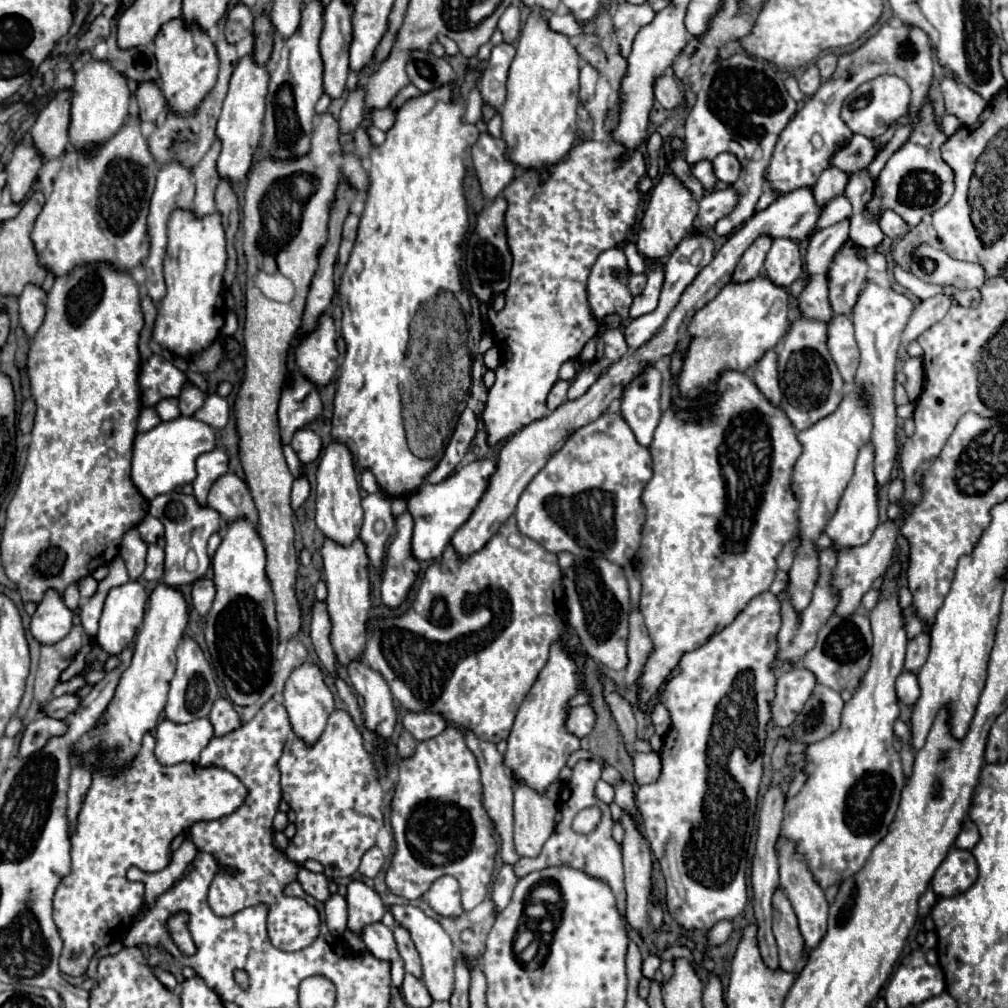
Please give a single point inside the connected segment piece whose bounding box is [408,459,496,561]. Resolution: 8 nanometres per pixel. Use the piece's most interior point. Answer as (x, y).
(439, 510)

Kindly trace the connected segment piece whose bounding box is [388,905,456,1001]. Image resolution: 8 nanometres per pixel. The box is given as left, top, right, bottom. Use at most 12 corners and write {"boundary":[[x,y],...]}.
{"boundary":[[412,905],[388,907],[412,933],[422,981],[434,1001],[454,987],[454,945]]}

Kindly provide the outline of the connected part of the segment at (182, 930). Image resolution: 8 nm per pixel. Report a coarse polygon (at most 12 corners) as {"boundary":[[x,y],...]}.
{"boundary":[[188,913],[168,917],[168,933],[182,955],[194,955]]}

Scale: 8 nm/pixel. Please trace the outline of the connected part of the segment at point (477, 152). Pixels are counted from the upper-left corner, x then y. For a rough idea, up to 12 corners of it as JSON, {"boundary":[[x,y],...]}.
{"boundary":[[488,133],[472,145],[482,197],[492,201],[514,179],[506,143]]}

